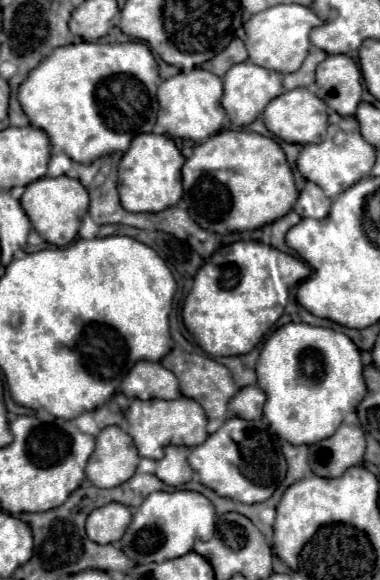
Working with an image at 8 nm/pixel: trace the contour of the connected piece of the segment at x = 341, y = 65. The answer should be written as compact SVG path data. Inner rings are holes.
M328 56L316 68L316 94L340 116L352 116L362 96L362 74L352 58Z

